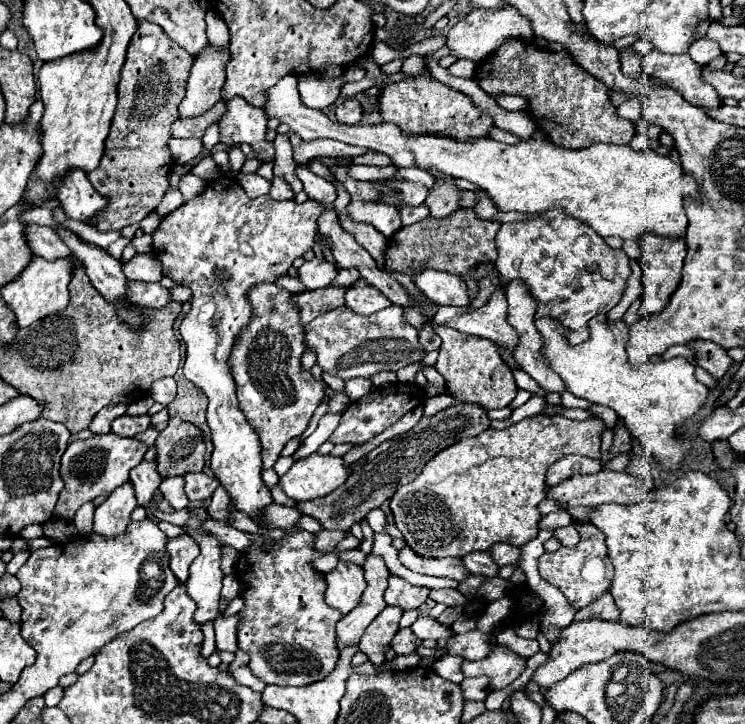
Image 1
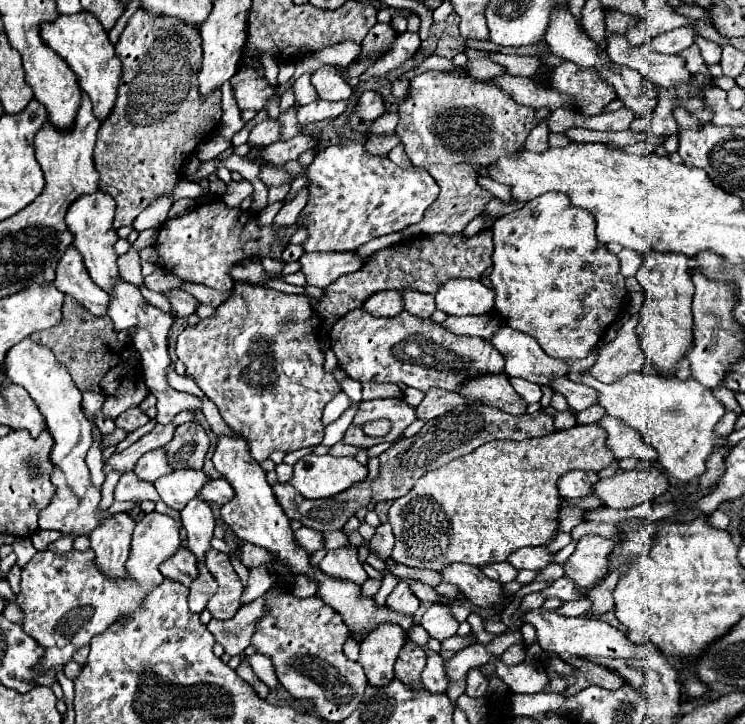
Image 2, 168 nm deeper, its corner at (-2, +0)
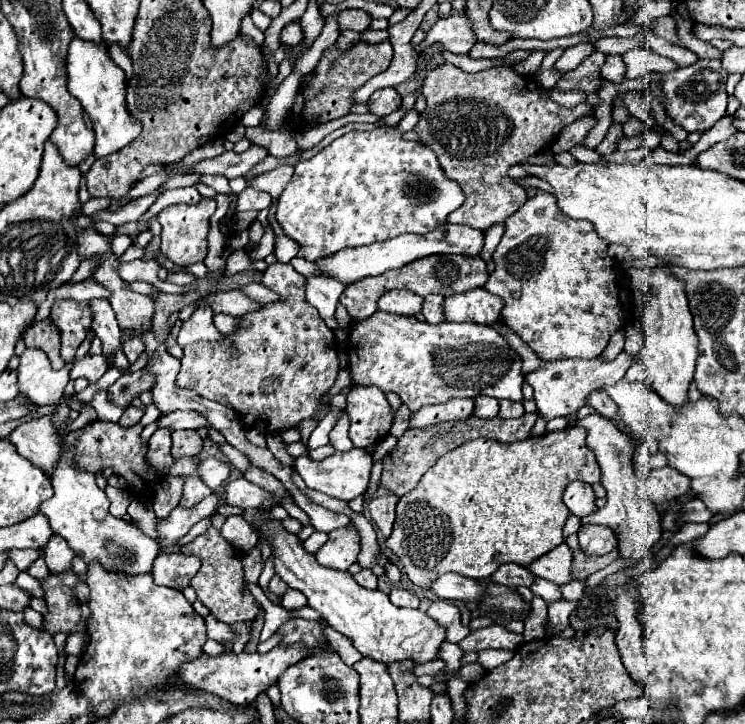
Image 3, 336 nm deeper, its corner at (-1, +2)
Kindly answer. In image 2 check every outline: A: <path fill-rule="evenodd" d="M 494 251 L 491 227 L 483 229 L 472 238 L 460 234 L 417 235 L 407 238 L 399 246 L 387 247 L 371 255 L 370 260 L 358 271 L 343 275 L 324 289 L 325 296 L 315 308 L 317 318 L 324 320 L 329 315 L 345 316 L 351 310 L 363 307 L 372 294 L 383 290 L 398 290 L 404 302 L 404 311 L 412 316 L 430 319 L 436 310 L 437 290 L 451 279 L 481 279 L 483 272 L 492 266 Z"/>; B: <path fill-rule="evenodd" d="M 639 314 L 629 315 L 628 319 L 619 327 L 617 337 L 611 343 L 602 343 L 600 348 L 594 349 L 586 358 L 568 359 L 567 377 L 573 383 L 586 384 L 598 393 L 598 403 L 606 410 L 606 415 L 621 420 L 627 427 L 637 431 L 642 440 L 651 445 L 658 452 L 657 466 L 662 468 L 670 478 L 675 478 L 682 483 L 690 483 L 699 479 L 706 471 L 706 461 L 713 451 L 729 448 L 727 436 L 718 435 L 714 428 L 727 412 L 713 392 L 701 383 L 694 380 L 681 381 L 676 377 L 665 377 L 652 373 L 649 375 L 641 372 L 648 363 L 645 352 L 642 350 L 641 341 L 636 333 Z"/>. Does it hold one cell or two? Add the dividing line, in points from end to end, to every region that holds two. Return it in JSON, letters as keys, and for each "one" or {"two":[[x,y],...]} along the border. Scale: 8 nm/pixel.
{"A":{"two":[[400,291],[402,289],[415,290],[430,292],[433,295]]},"B":{"two":[[599,348],[593,365],[586,371],[595,378],[609,383],[631,371],[640,371]]}}

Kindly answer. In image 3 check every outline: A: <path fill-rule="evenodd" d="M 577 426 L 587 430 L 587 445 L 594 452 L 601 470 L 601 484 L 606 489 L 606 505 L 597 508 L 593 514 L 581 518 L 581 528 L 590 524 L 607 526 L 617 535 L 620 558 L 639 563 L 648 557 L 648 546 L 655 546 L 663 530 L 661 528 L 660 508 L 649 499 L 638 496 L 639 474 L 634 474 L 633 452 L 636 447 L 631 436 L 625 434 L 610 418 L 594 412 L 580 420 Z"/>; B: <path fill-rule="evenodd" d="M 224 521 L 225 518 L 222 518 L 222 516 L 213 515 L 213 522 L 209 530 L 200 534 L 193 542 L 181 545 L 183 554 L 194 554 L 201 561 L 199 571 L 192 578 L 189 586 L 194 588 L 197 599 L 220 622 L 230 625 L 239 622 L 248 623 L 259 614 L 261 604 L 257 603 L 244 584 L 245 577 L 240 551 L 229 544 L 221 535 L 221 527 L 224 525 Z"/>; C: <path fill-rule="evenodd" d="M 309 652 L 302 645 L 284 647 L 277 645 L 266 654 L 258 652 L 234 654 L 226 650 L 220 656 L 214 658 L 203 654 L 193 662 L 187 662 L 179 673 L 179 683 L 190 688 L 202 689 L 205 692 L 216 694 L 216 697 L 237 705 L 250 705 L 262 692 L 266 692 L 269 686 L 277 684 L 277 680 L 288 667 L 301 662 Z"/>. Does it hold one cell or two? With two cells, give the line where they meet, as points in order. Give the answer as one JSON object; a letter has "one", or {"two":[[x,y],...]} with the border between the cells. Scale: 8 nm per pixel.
{"A":"one","B":"one","C":"one"}

